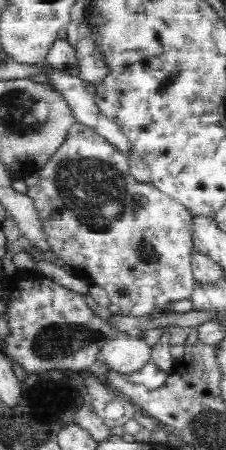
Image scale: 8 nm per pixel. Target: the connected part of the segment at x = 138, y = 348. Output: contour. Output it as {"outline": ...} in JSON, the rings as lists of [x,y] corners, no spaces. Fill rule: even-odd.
{"outline":[[[114,331],[113,335],[102,343],[99,358],[109,370],[125,374],[141,369],[152,360],[152,350],[143,338],[124,331]]]}

